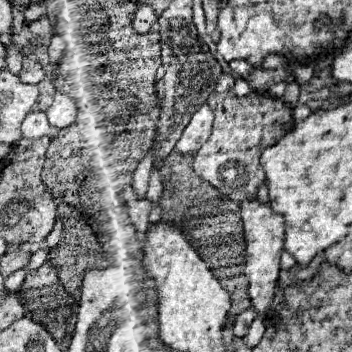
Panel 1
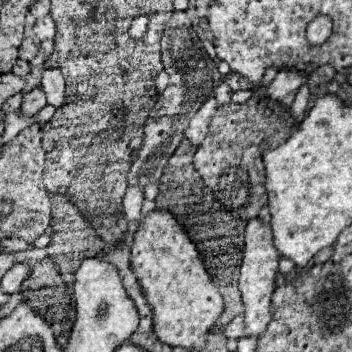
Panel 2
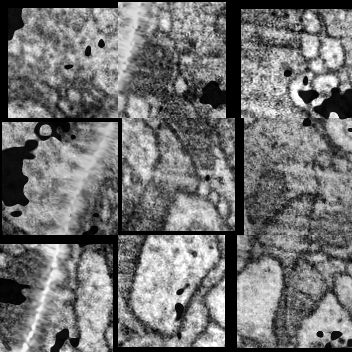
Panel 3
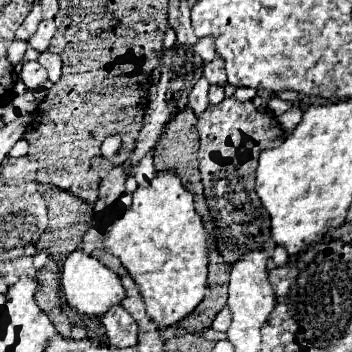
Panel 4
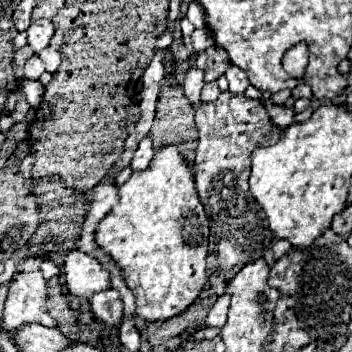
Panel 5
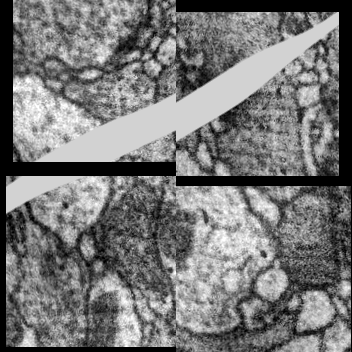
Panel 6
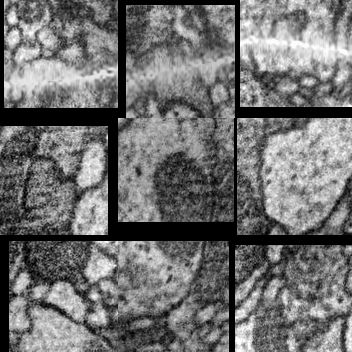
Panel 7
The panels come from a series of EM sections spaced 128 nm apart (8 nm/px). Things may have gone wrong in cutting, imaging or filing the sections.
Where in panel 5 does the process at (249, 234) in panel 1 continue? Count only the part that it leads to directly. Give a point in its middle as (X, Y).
(251, 323)

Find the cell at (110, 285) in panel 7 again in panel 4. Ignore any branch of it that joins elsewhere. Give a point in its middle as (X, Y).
(122, 331)

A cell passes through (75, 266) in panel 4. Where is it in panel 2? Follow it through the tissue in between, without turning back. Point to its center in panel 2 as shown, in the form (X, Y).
(105, 317)

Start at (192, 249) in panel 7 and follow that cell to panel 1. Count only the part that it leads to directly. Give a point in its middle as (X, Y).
(193, 306)

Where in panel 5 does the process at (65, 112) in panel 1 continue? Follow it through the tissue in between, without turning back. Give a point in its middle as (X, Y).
(51, 56)

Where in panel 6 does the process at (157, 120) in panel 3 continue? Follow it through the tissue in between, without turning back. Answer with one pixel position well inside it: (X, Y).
(167, 51)

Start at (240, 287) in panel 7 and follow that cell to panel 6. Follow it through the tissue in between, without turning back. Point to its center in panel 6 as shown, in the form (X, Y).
(147, 316)

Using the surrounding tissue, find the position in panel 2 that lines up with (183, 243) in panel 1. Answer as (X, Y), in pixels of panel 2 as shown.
(185, 249)

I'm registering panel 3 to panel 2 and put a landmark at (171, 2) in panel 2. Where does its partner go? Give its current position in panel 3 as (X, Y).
(168, 9)

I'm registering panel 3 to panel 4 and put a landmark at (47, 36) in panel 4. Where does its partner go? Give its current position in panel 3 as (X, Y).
(308, 50)

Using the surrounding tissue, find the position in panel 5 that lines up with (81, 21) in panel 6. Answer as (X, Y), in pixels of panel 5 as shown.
(276, 45)

